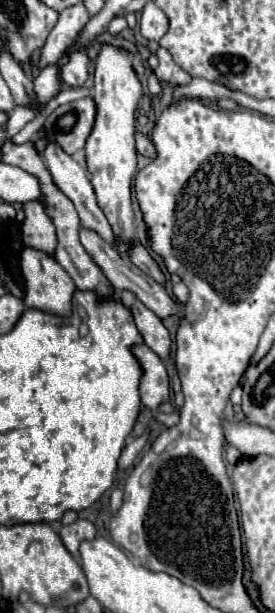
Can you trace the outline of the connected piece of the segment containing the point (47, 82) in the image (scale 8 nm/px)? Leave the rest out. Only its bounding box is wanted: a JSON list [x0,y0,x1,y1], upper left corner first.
[34,55,66,109]

